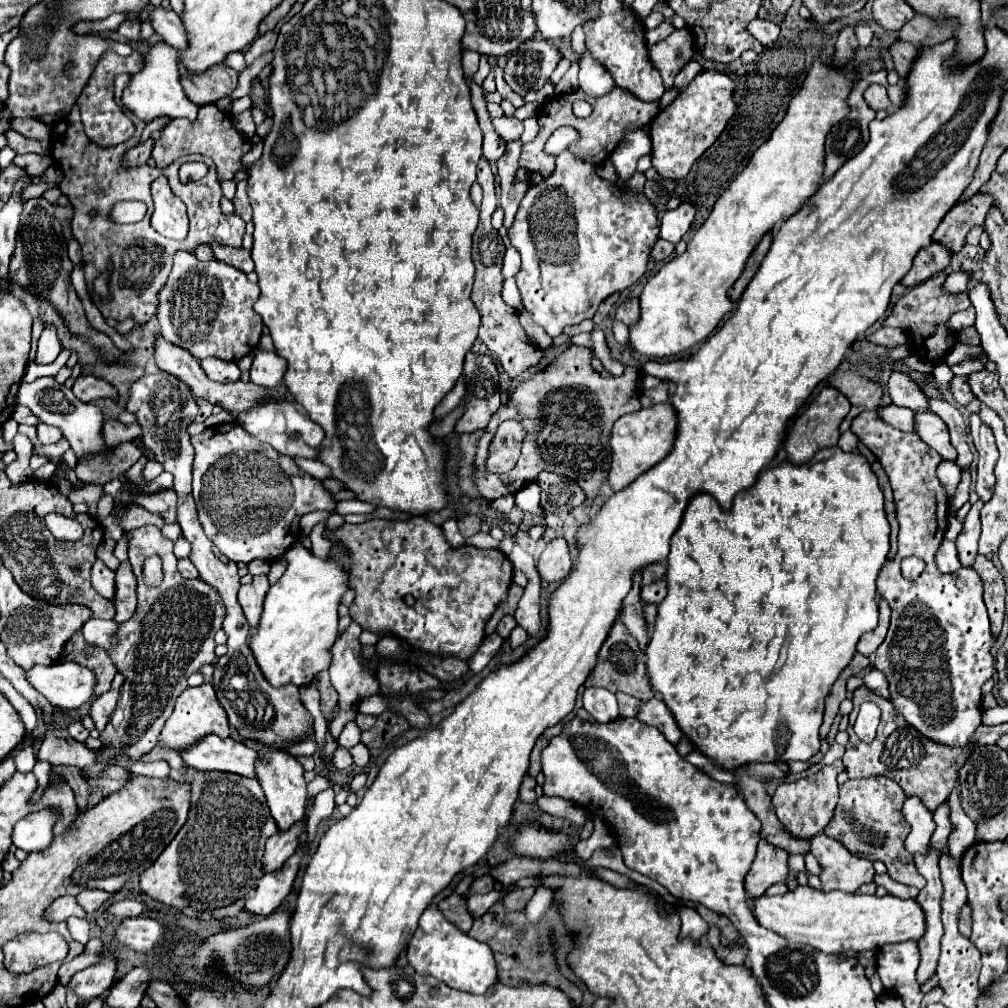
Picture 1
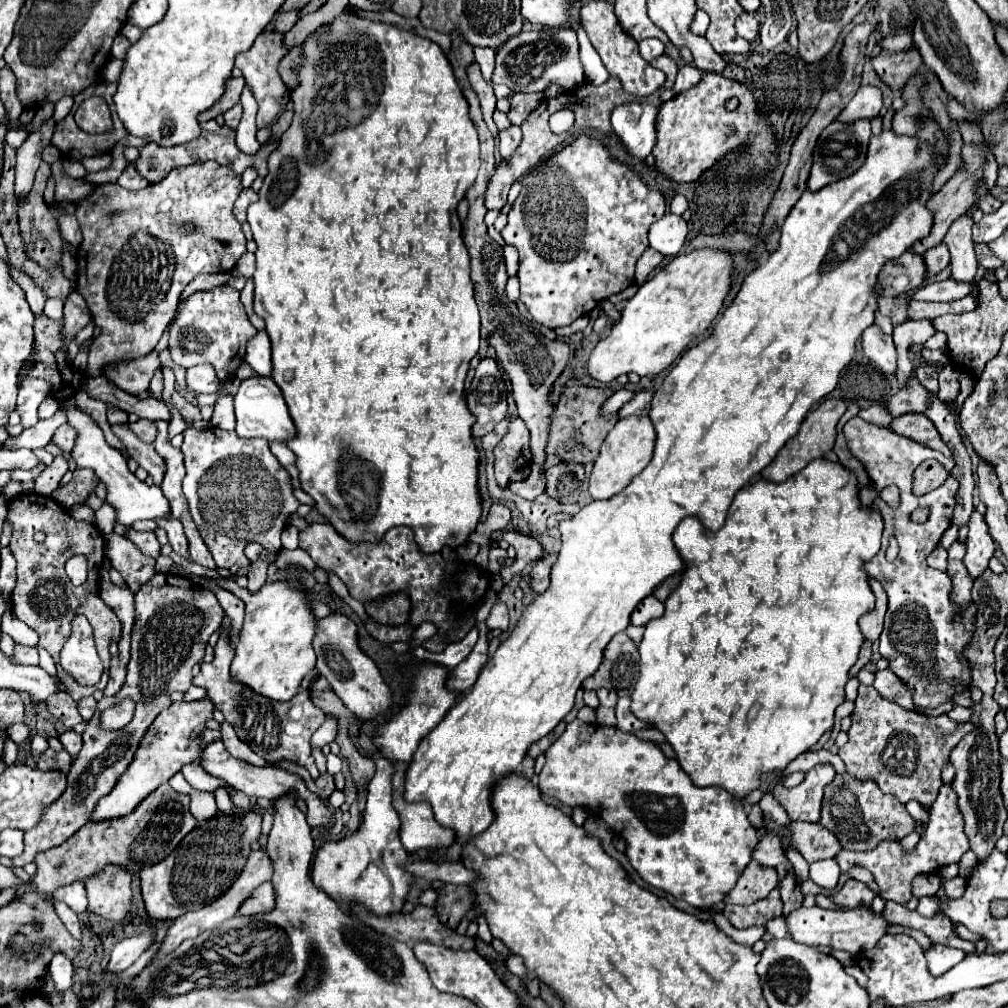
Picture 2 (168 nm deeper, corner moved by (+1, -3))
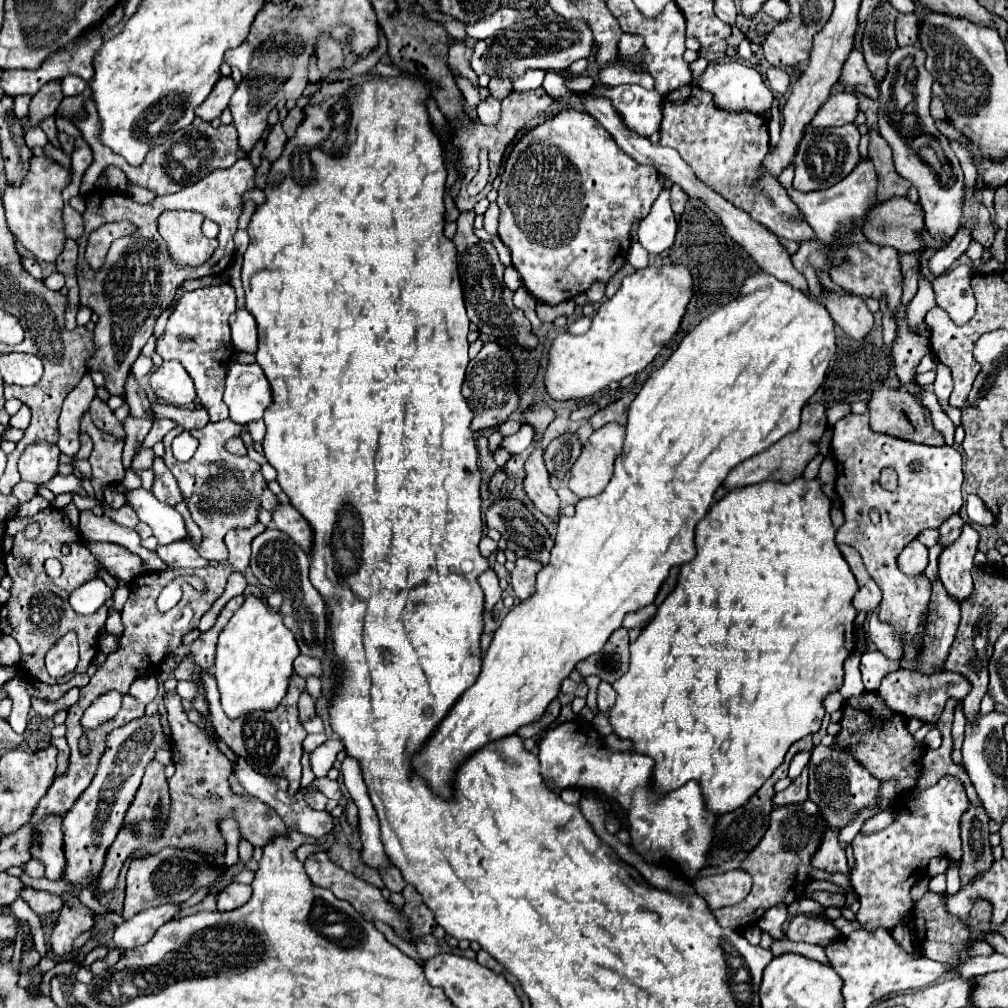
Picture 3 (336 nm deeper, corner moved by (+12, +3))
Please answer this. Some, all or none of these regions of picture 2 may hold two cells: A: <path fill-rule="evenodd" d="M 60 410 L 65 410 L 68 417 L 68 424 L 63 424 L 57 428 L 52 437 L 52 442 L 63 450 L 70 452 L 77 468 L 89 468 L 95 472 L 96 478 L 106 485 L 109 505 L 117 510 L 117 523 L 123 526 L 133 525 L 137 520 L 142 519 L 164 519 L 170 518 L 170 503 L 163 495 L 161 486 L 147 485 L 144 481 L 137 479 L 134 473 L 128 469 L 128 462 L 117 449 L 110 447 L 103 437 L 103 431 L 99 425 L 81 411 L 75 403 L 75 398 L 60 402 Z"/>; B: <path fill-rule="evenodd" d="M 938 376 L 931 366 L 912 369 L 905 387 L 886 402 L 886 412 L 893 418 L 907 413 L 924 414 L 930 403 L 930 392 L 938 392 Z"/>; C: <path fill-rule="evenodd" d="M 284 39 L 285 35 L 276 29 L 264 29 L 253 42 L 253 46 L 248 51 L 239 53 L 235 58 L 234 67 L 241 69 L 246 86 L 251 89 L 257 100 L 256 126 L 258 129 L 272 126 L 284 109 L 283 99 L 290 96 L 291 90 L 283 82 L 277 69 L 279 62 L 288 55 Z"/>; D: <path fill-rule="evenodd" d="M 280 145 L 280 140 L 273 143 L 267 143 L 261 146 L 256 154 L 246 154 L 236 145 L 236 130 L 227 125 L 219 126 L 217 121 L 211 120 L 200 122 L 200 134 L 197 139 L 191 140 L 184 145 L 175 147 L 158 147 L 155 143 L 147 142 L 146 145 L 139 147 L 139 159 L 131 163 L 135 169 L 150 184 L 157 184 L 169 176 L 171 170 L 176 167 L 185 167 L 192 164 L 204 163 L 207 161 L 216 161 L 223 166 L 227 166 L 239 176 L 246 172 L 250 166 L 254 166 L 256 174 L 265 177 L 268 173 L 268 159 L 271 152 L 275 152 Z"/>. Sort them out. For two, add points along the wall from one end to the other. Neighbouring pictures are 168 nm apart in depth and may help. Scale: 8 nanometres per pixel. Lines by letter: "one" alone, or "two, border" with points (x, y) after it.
A: two, border (68, 424), (75, 430), (75, 442), (70, 452)
B: two, border (916, 369), (918, 380), (930, 391)
C: one
D: one

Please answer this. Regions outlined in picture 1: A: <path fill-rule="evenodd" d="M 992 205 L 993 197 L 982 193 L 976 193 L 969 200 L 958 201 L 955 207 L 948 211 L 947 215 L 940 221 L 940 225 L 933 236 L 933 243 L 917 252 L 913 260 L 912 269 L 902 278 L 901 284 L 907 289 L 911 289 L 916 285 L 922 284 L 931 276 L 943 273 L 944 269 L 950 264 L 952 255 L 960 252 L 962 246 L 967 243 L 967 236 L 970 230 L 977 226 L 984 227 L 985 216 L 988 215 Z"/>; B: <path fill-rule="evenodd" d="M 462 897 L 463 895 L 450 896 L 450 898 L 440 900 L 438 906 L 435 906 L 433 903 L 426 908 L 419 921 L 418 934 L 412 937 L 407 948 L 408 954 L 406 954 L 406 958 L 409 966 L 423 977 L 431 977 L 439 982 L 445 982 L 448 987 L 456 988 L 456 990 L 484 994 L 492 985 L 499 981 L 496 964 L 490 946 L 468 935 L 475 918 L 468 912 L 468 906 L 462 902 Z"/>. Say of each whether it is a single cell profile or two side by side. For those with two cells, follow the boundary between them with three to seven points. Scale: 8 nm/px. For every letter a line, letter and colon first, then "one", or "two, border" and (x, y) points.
A: two, border (933, 242), (939, 241), (953, 253)
B: two, border (435, 906), (453, 925), (467, 933)

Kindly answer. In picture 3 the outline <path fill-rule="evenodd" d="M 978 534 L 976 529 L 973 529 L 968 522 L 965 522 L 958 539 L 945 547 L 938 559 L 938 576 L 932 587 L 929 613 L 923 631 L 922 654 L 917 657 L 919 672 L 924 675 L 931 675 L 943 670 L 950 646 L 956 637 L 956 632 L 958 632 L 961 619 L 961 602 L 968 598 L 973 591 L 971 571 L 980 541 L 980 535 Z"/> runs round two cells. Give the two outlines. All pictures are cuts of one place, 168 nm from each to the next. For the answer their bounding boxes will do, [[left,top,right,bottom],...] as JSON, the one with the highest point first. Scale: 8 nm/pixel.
[[938,522,980,602],[917,576,961,672]]

